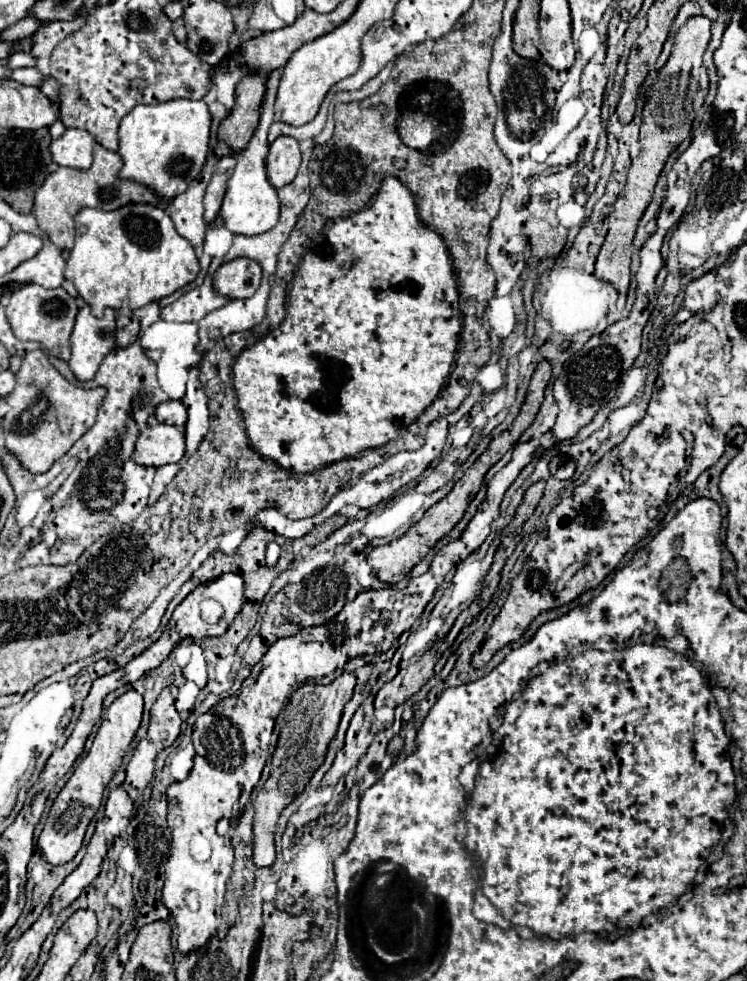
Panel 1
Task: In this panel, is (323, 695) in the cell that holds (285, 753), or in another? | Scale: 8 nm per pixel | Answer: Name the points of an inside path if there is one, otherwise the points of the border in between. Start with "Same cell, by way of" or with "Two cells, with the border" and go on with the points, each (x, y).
Same cell, by way of (303, 729)

